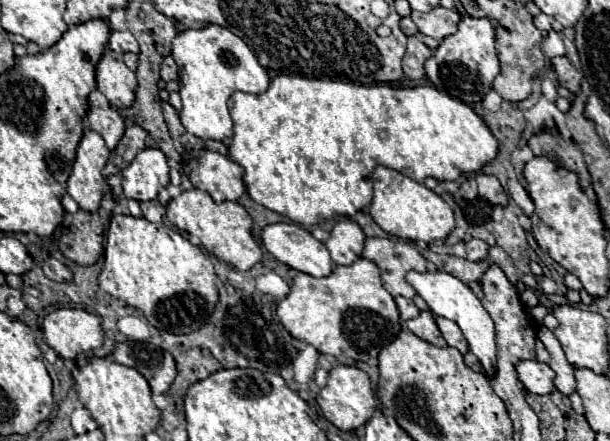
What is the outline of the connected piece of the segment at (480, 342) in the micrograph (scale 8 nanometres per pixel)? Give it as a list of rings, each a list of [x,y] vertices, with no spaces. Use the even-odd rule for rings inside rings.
[[[408,272],[408,282],[414,286],[414,290],[418,292],[418,296],[422,296],[426,300],[426,304],[432,308],[432,312],[436,316],[454,320],[458,324],[458,328],[462,330],[464,338],[468,340],[470,350],[474,352],[474,356],[480,360],[484,372],[488,376],[494,376],[492,372],[496,372],[496,342],[494,342],[494,322],[490,318],[490,314],[484,310],[482,302],[476,298],[476,294],[456,276],[446,274],[446,272]]]

